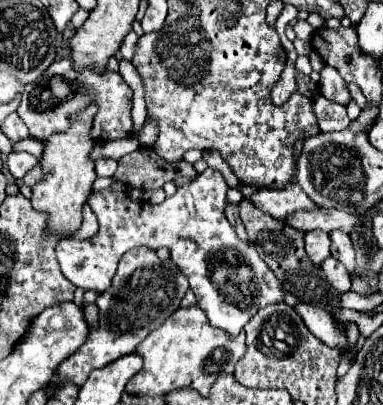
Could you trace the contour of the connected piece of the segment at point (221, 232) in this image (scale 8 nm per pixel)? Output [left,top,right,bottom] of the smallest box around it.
[56,167,286,337]

